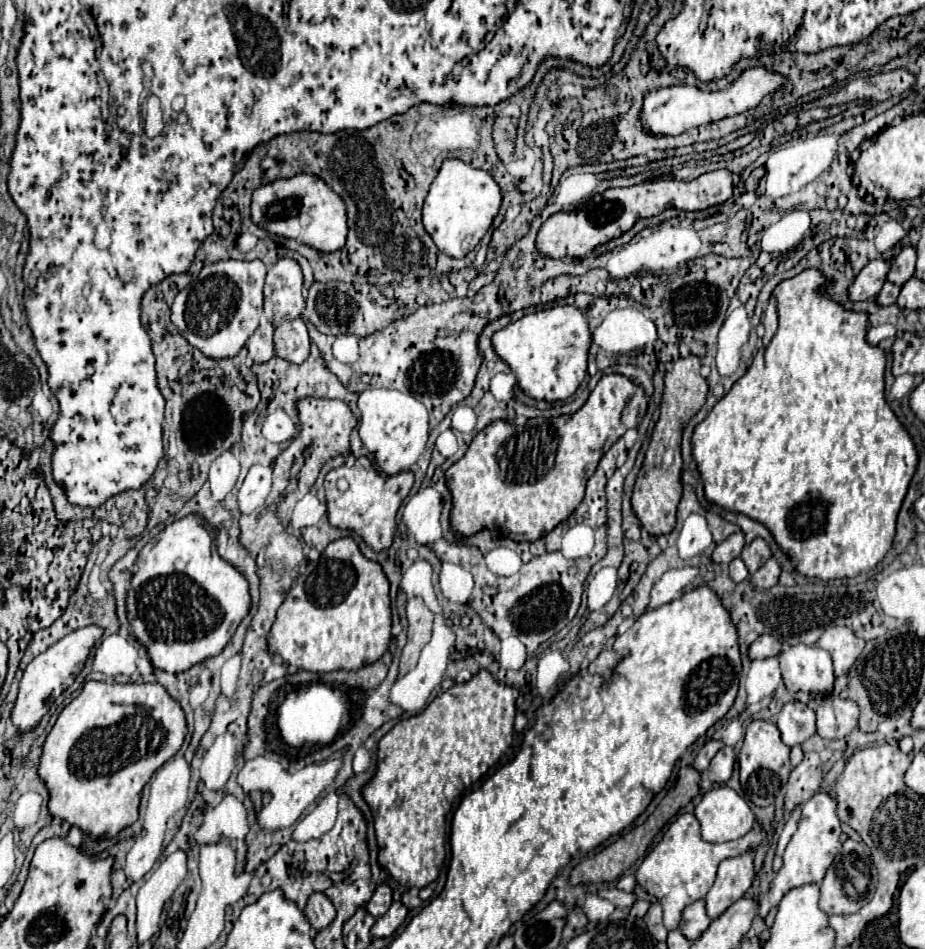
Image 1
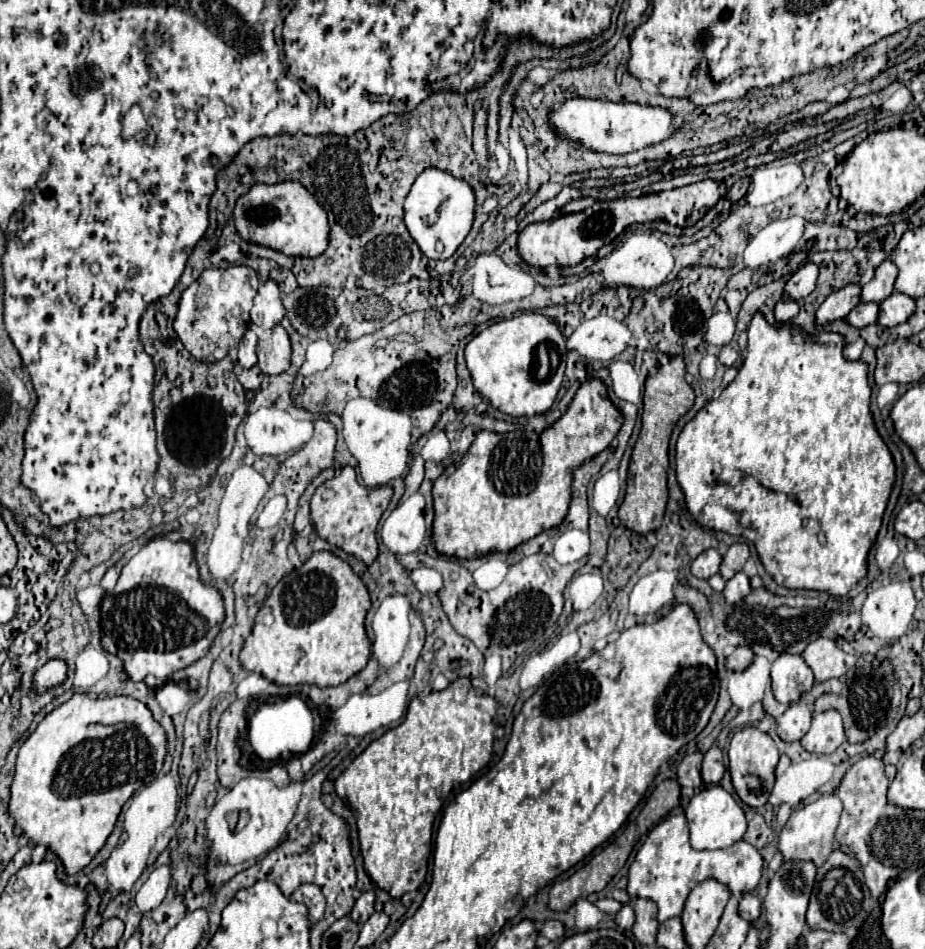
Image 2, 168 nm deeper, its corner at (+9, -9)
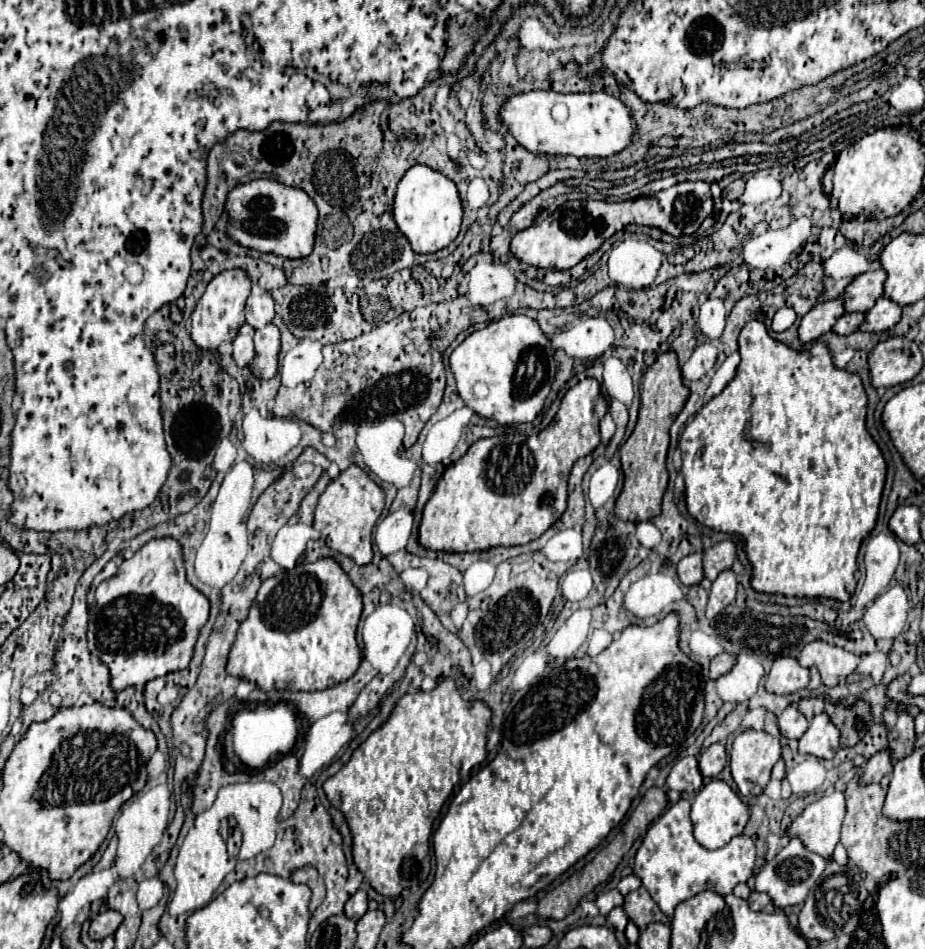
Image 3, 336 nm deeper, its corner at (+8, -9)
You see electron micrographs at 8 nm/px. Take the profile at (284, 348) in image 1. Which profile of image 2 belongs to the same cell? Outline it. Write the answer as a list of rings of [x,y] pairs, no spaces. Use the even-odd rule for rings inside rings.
[[[281,324],[273,326],[271,330],[259,330],[259,344],[257,344],[259,368],[263,374],[277,376],[289,368],[291,360],[291,340]]]

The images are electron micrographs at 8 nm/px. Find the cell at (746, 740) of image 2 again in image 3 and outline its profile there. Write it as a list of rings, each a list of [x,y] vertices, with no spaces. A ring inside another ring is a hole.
[[[744,730],[742,734],[738,734],[732,742],[730,768],[740,794],[760,796],[770,780],[770,770],[778,760],[778,738],[756,730]]]

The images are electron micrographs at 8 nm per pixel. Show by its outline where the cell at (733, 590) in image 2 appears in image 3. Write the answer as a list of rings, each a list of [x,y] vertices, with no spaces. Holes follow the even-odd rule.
[[[724,570],[712,584],[710,588],[710,600],[708,600],[708,610],[706,616],[712,618],[718,612],[722,612],[728,604],[732,604],[736,600],[736,592],[738,592],[738,580],[736,574],[732,570]]]

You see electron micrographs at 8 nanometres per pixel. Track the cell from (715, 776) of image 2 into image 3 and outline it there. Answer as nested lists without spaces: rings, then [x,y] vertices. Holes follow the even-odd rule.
[[[712,744],[708,750],[704,750],[698,756],[700,762],[700,772],[706,780],[718,776],[722,772],[722,768],[726,766],[726,750],[722,744]]]

